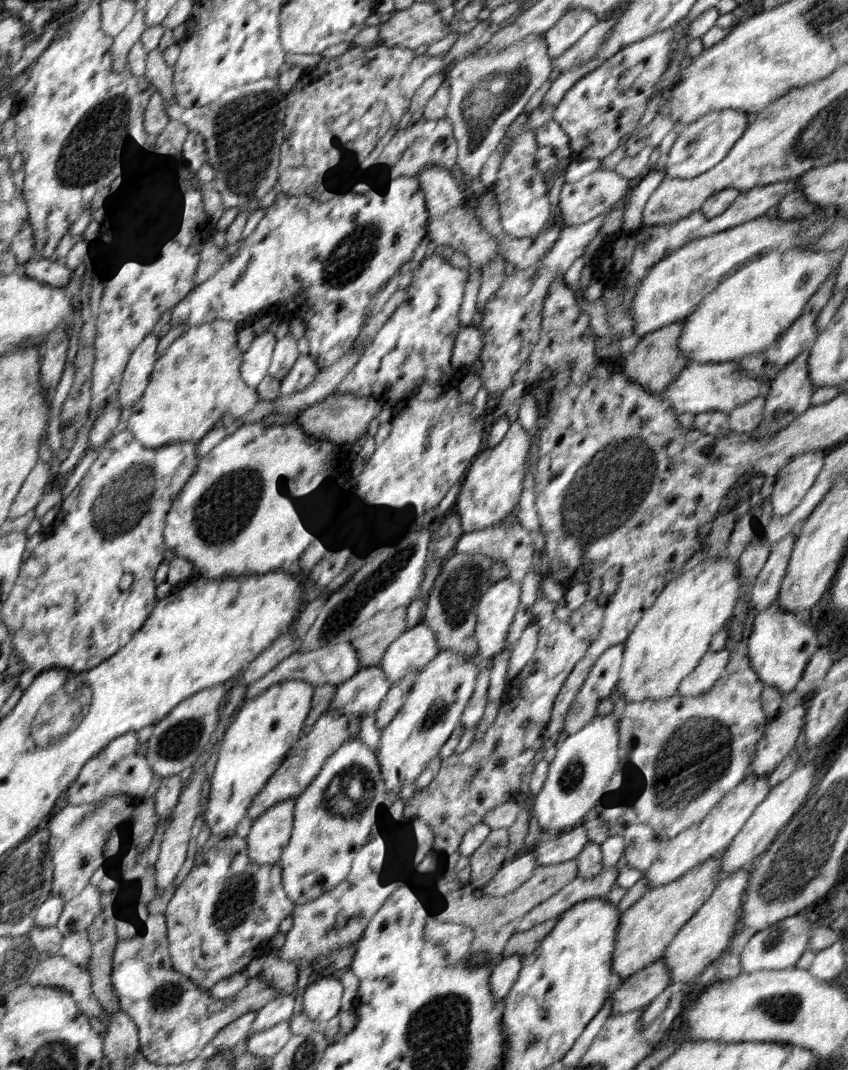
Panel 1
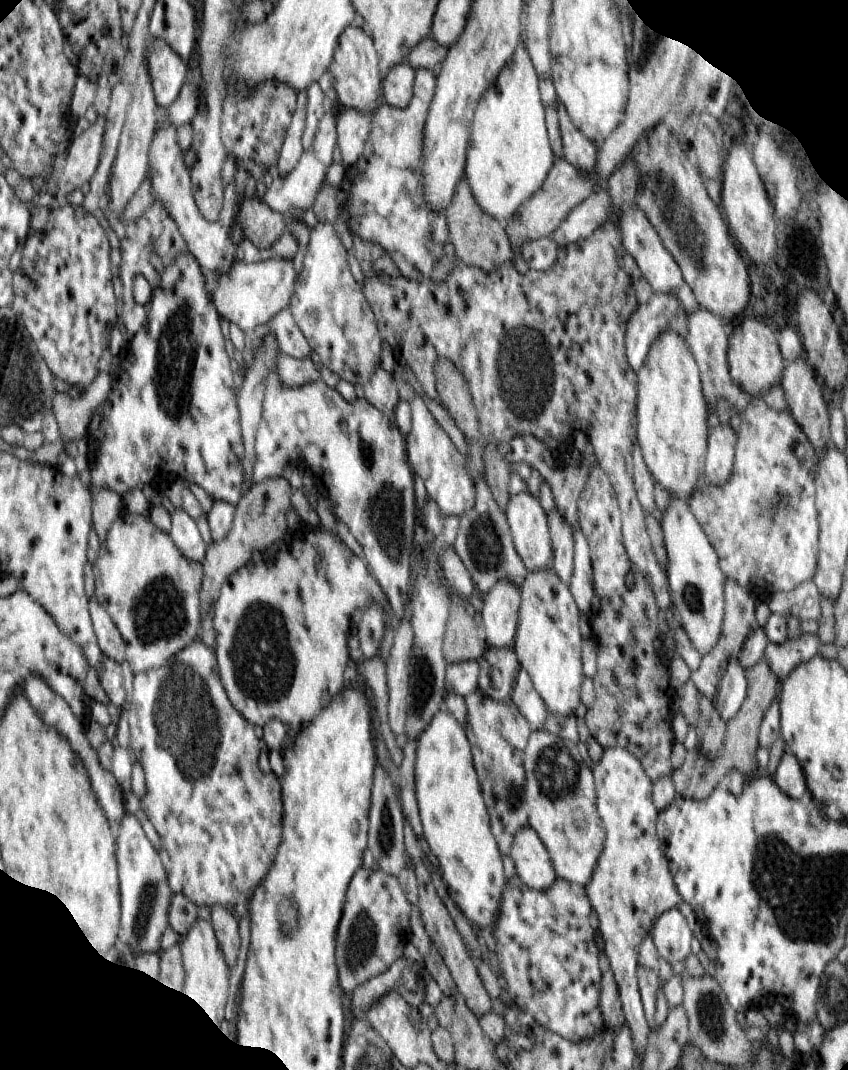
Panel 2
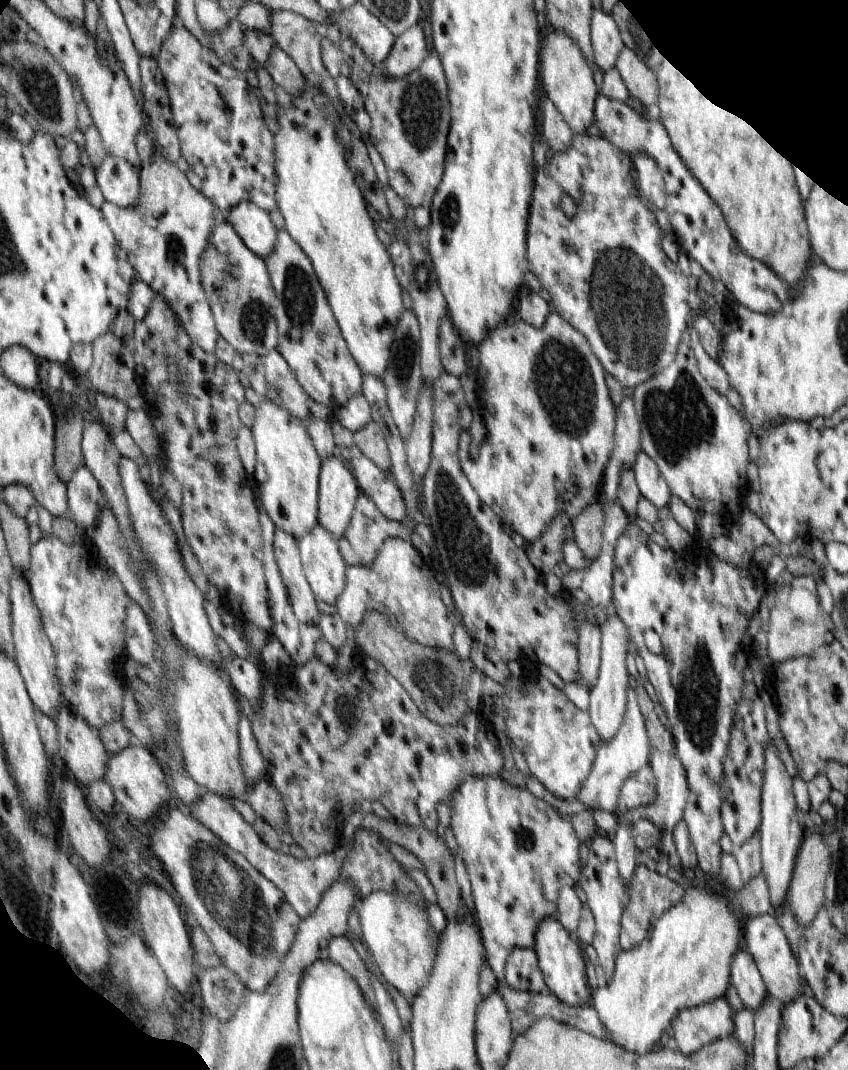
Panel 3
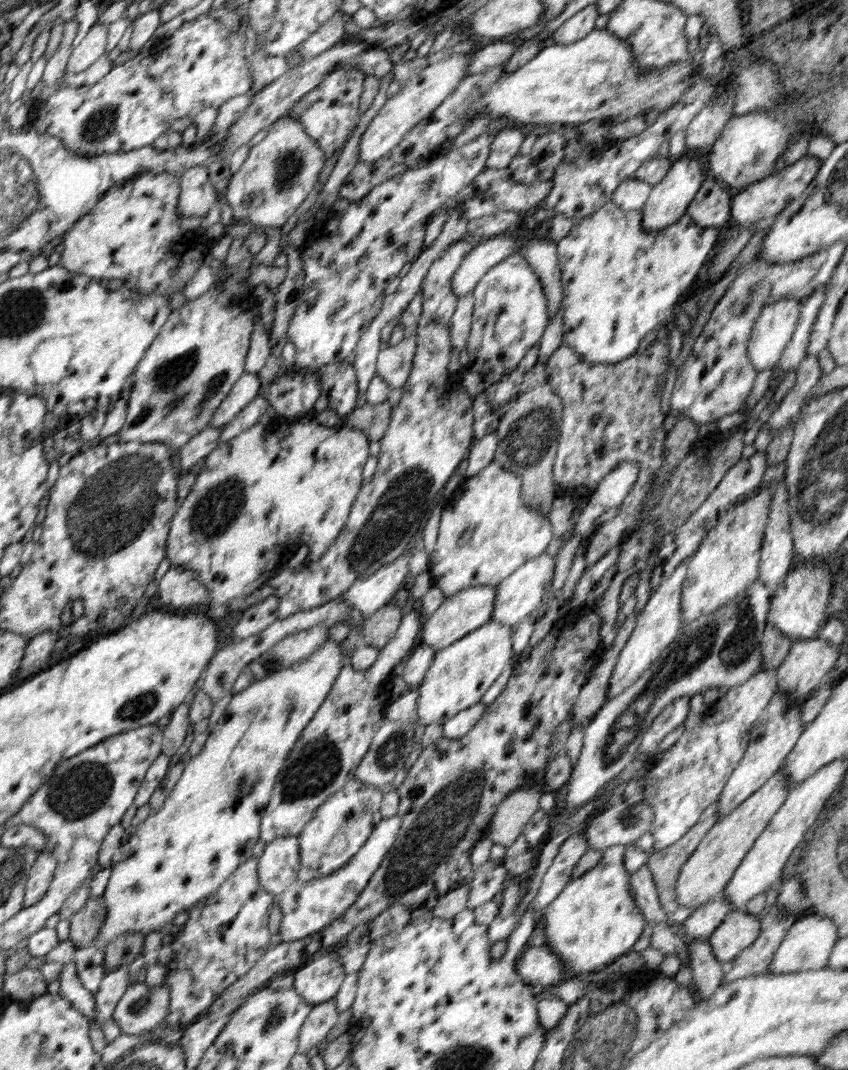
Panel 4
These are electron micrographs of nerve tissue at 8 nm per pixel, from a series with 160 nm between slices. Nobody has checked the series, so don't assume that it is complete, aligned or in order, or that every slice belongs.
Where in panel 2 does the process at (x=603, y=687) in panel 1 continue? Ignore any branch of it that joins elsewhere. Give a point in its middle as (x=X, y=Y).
(x=645, y=488)

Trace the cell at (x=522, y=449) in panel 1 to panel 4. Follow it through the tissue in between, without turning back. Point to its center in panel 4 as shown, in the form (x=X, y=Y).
(x=493, y=533)

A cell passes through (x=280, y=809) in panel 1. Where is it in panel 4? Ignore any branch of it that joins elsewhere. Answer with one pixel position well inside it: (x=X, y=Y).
(x=279, y=866)

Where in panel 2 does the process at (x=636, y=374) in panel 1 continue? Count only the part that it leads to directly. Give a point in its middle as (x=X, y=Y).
(x=481, y=239)

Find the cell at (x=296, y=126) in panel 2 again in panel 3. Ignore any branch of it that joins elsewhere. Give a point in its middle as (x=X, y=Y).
(x=625, y=851)

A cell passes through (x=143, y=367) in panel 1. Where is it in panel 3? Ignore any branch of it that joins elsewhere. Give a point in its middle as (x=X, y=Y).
(x=711, y=372)

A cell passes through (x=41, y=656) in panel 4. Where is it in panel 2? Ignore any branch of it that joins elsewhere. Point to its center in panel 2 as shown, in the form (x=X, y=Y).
(x=227, y=924)

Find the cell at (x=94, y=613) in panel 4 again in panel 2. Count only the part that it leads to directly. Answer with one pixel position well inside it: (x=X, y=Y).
(x=220, y=817)

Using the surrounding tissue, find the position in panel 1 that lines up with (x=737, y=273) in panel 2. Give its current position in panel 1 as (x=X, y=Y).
(x=831, y=566)

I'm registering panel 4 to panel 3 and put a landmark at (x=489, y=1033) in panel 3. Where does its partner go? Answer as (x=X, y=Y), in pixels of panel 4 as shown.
(x=788, y=189)

